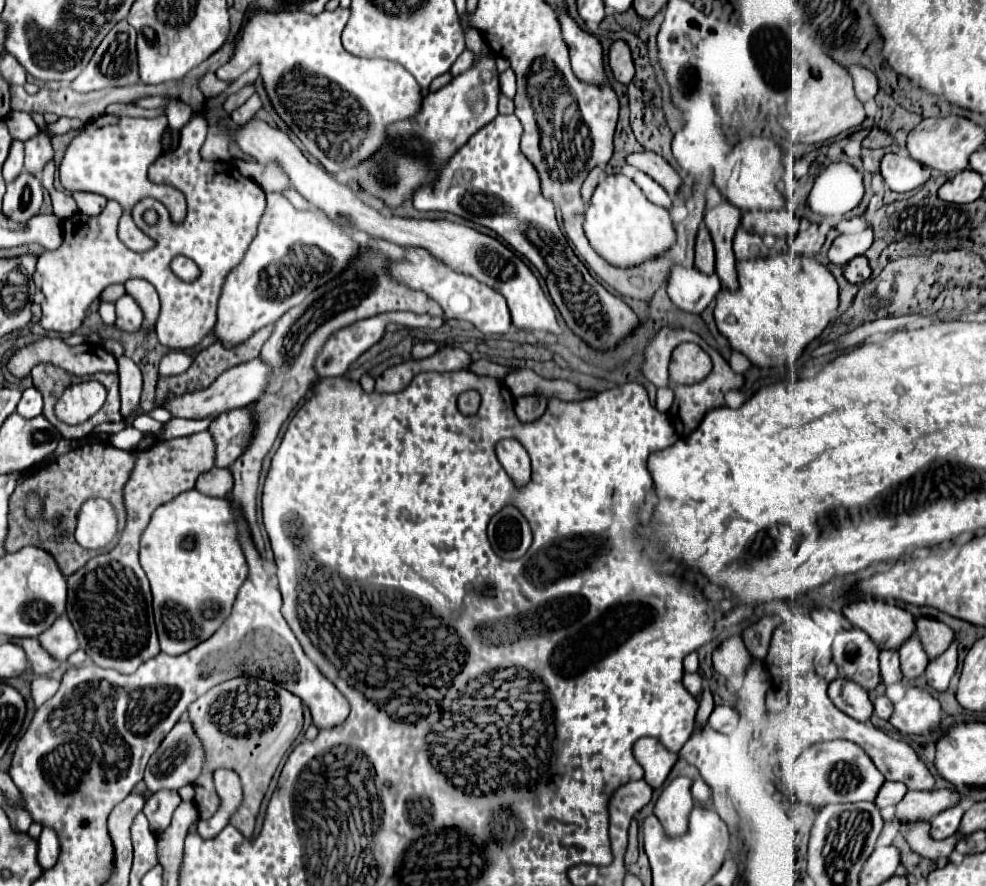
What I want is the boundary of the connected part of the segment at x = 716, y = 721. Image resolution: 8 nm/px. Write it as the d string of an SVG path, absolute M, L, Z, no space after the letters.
M718 705L718 707L714 707L708 723L710 723L712 729L716 729L720 733L730 733L730 731L736 729L738 719L740 719L740 715L738 715L738 711L734 707Z

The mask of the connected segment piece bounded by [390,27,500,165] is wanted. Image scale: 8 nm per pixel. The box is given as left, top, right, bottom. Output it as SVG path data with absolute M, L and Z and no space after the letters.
M472 27L466 31L466 49L474 53L476 63L468 71L454 77L446 87L428 93L424 97L422 111L414 119L390 127L392 135L418 135L420 139L430 143L434 165L444 163L470 139L470 135L474 135L474 131L478 131L498 115L500 87L498 87L496 55L486 47L482 33L478 33Z

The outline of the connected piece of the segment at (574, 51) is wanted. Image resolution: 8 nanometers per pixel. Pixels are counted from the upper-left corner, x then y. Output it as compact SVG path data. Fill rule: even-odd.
M560 13L558 15L560 25L562 25L562 35L564 41L570 49L570 59L572 59L572 69L578 79L590 85L608 85L608 77L604 71L604 53L602 45L598 39L590 33L584 33L570 15Z

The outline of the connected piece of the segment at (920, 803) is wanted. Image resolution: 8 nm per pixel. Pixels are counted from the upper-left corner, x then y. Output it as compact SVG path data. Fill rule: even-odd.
M950 789L934 791L908 791L906 797L896 805L896 819L902 821L930 821L934 815L954 807L962 801L962 793Z

